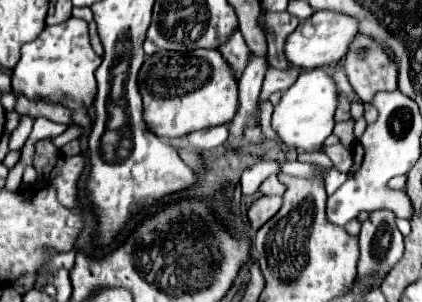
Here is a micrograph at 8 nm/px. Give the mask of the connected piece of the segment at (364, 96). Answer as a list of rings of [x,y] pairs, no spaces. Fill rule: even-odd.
[[[359,34],[345,56],[347,78],[363,102],[371,102],[377,92],[397,90],[395,62],[375,40]]]

